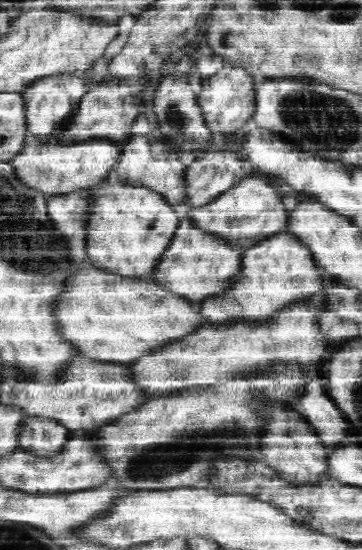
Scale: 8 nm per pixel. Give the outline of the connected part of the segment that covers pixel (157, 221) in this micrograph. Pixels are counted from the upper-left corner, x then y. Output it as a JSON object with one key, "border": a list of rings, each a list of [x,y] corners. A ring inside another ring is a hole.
{"border":[[[102,185],[88,222],[88,252],[94,266],[124,277],[150,277],[174,240],[180,218],[168,199],[145,186]]]}

